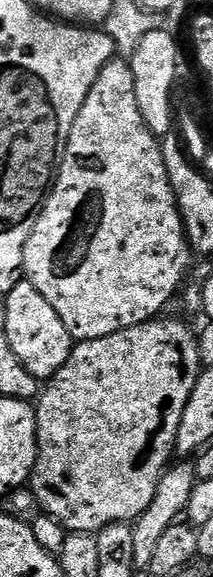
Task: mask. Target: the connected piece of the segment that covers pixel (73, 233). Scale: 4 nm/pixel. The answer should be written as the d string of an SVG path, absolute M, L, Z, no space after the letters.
M119 58L109 60L105 68L98 74L97 81L91 86L77 117L74 118L73 126L68 132L66 143L62 148L62 155L58 160L58 167L55 169L50 191L47 193L38 215L33 219L31 233L27 236L23 254L20 255L21 271L25 281L32 284L44 302L58 314L59 320L66 327L69 339L74 342L84 343L108 337L110 334L133 328L139 324L146 324L149 320L159 317L163 313L160 311L167 306L168 299L179 290L180 283L184 280L184 267L188 264L190 245L184 234L180 210L176 206L176 197L172 187L168 185L168 172L164 169L164 157L161 149L159 147L156 149L155 143L157 144L157 141L140 119L129 61Z

